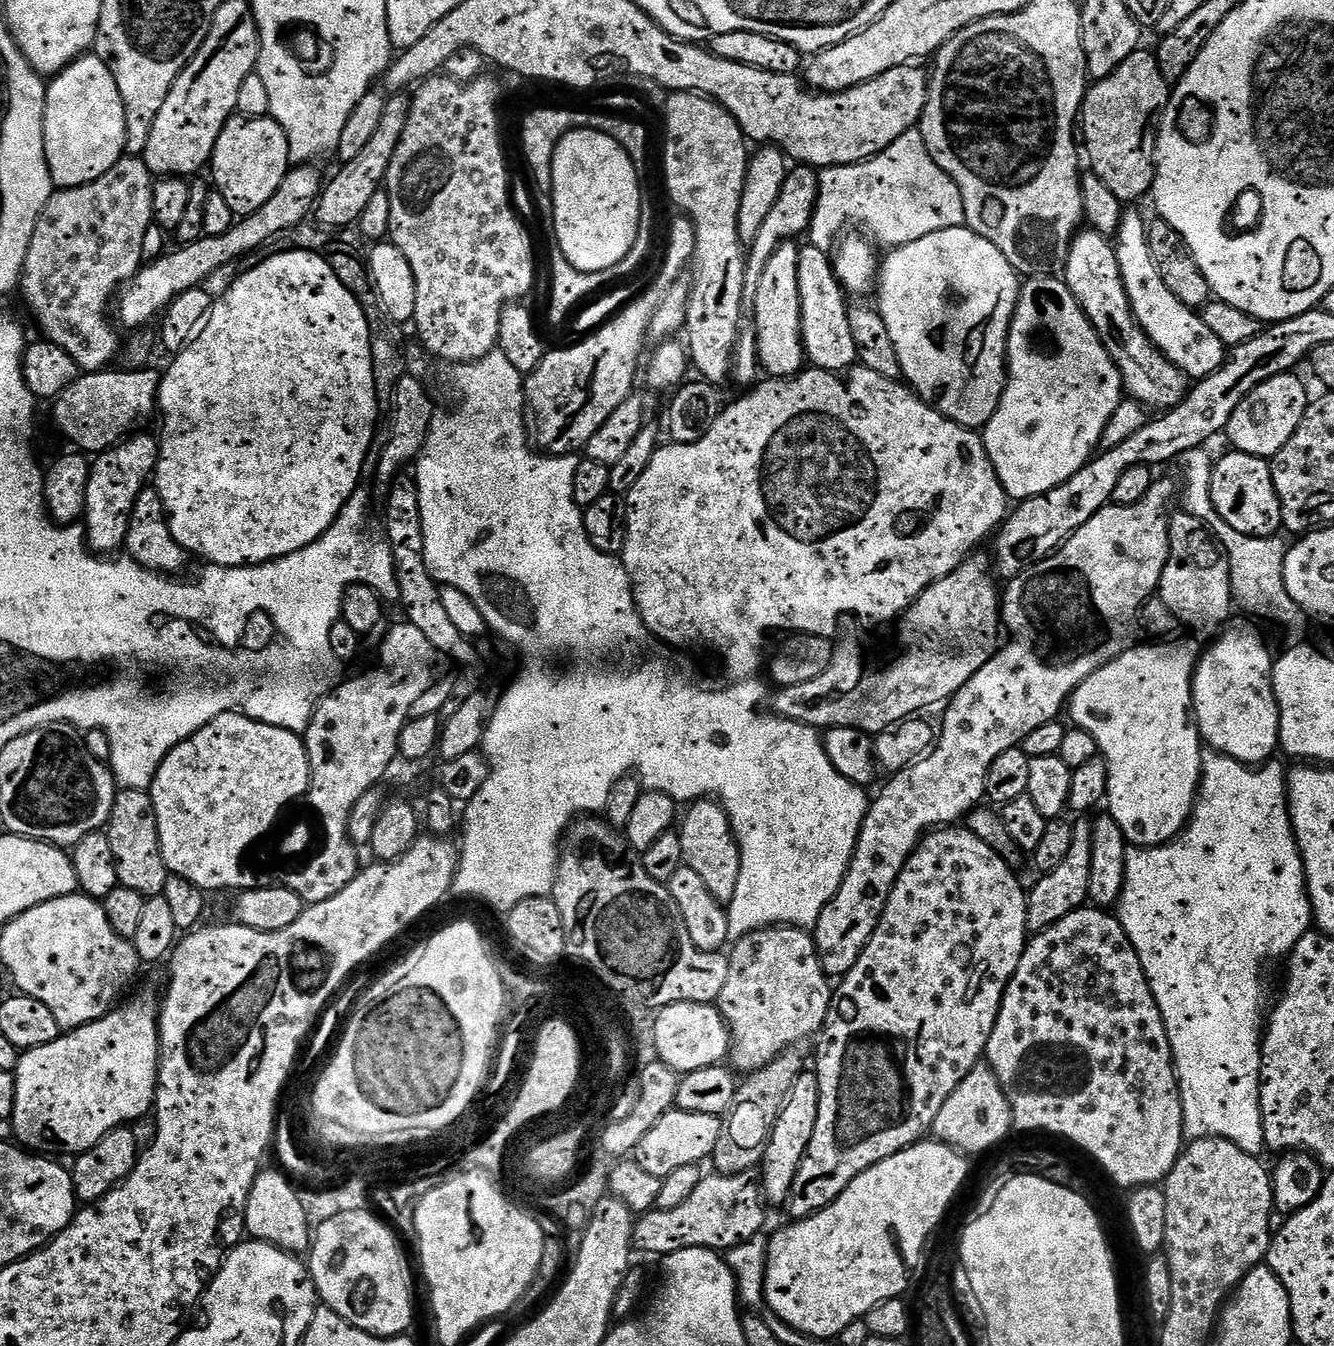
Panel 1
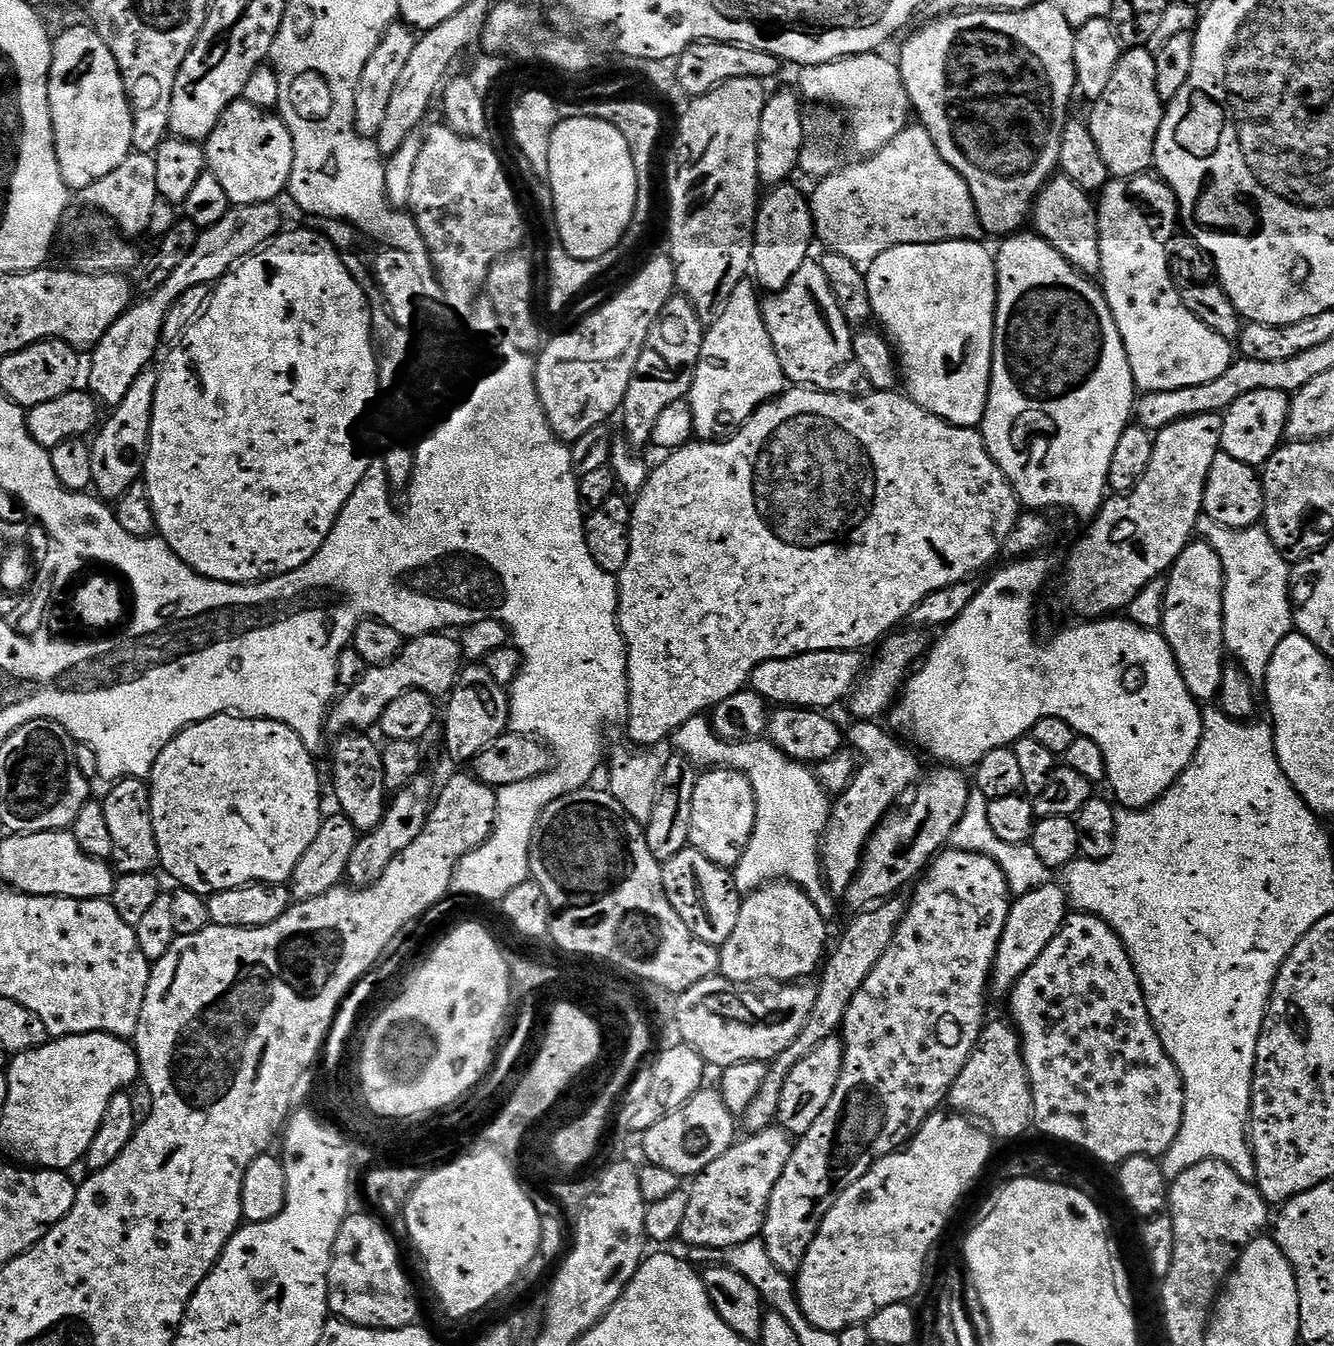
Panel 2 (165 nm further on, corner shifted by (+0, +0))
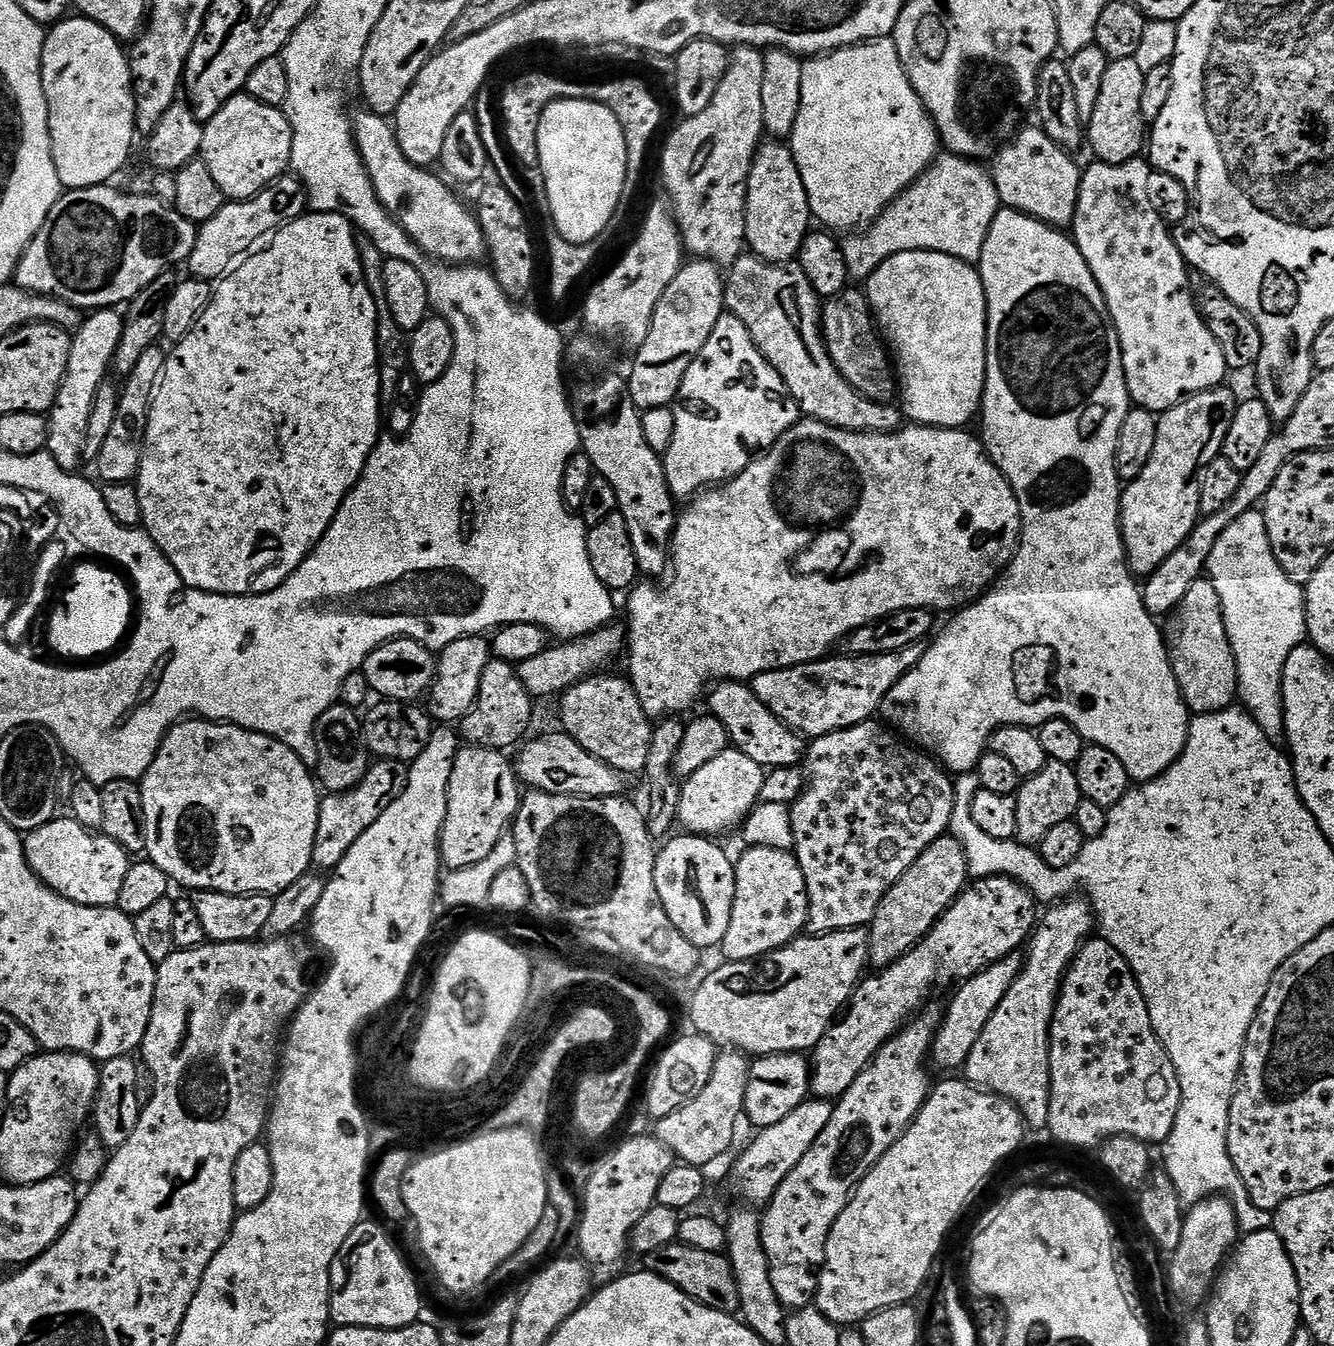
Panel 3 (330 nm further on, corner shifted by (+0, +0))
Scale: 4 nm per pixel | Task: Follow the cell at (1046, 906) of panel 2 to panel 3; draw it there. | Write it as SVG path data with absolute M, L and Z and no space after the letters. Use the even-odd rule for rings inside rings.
M1013 954L989 964L987 968L983 968L957 987L960 989L953 994L944 1016L942 1012L942 1019L936 1029L936 1037L932 1040L930 1053L931 1063L933 1065L936 1063L944 1074L955 1073L952 1072L955 1068L956 1071L963 1069L966 1058L970 1058L970 1050L974 1050L982 1030L986 1030L986 1022L994 1018L994 1010L998 1010L1002 998L1006 998L1010 986L1014 986L1014 978L1018 978L1022 967L1021 957L1018 957L1019 955Z

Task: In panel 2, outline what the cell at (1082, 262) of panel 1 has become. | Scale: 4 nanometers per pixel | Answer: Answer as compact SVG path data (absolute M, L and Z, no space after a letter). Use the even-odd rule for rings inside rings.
M1055 175L1037 194L1032 206L1031 223L1036 223L1035 235L1041 236L1066 262L1089 278L1100 274L1100 231L1096 225L1096 205L1089 193L1083 192L1070 178Z

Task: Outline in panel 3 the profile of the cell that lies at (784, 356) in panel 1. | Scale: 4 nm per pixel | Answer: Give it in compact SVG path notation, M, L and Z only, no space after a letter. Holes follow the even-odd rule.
M776 138L761 143L752 160L744 211L744 239L751 255L759 256L770 264L795 261L810 231L808 223L813 223L813 220L806 186L802 186L802 174L798 170L798 162L794 162L791 147Z

